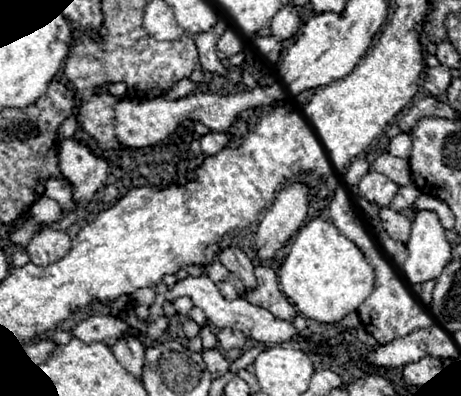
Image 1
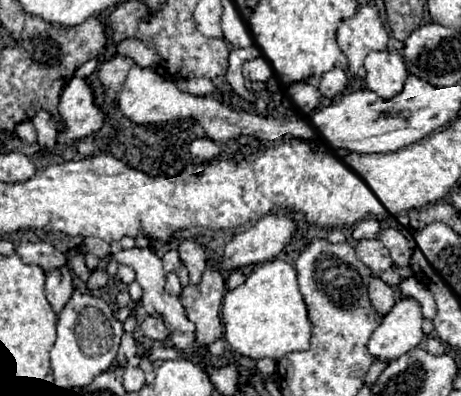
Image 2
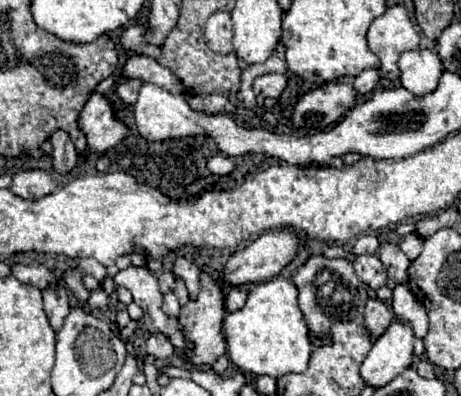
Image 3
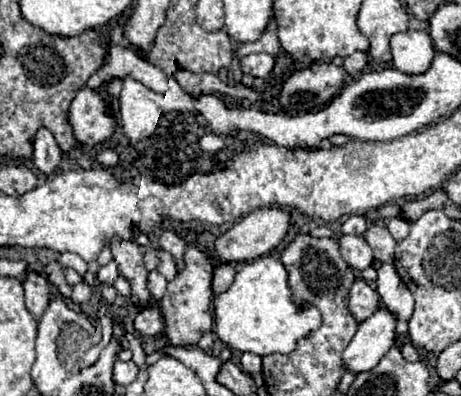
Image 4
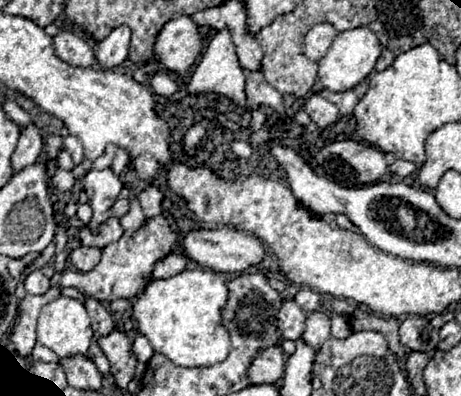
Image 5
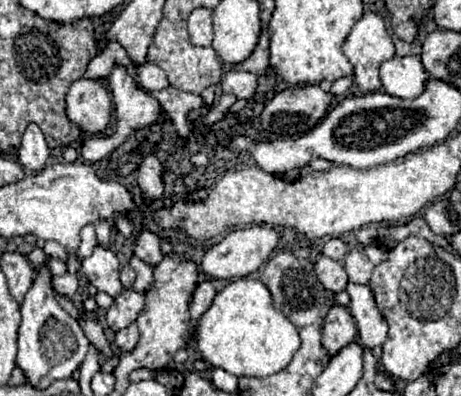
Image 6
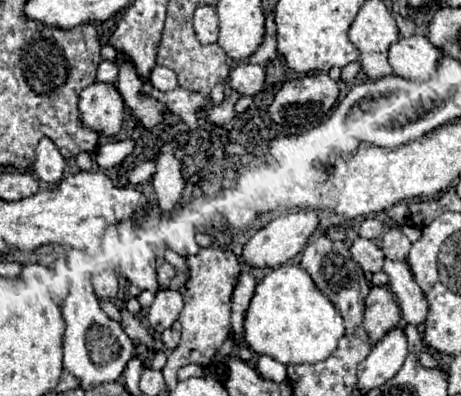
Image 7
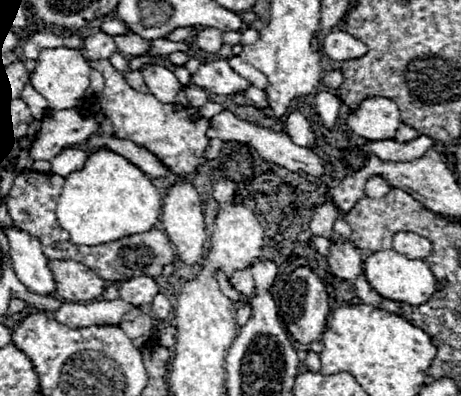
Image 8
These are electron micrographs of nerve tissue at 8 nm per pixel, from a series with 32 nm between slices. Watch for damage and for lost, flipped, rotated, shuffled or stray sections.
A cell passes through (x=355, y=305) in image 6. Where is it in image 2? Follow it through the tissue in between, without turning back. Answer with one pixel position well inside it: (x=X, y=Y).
(x=413, y=288)

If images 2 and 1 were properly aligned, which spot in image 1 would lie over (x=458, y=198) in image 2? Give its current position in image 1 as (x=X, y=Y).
(x=429, y=86)

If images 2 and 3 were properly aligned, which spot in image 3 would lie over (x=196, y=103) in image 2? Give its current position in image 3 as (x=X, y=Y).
(x=210, y=120)

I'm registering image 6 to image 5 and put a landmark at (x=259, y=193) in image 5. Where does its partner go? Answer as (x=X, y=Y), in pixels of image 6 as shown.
(x=236, y=187)

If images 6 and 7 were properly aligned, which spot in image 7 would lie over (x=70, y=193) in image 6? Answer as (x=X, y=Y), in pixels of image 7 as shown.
(x=89, y=200)

